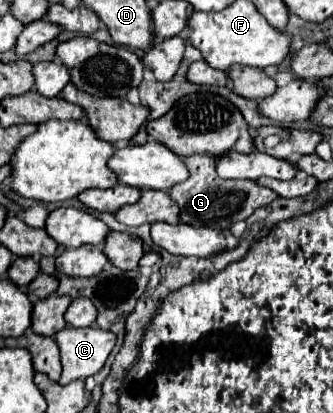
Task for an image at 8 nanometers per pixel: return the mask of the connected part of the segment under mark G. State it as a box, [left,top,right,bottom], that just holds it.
[170,155,278,229]

